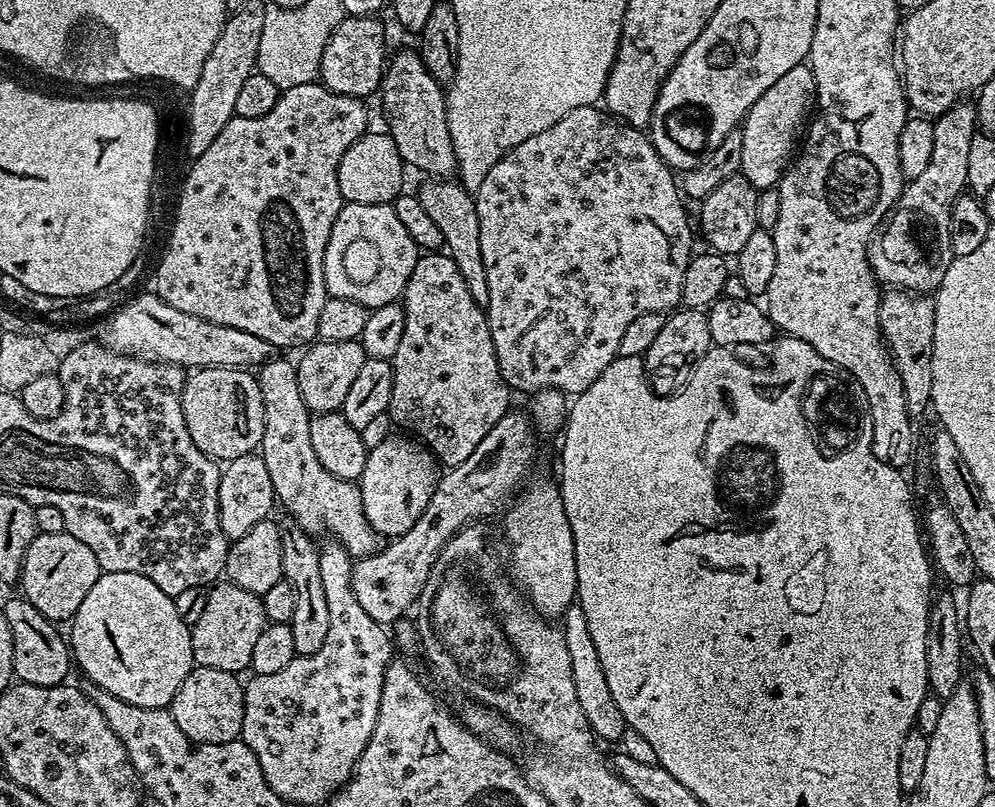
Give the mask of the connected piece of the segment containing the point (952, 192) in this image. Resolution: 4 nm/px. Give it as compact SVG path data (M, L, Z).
M961 102L935 117L933 130L934 150L930 163L918 178L905 183L882 231L868 246L868 264L881 285L907 288L921 294L935 293L954 259L950 214L956 199L968 188L971 140L978 133L975 103Z

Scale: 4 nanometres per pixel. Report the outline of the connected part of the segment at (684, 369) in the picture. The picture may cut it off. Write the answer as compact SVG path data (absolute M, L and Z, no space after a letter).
M686 307L673 311L658 330L658 338L654 338L650 350L642 358L644 372L648 375L648 384L653 392L660 396L675 396L691 380L701 358L708 355L708 349L713 344L707 311Z

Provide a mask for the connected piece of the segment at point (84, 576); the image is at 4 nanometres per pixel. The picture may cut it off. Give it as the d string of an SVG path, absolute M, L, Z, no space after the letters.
M65 531L58 534L41 532L26 550L18 588L24 599L29 600L34 610L41 612L47 620L68 622L101 574L98 558L94 558L94 550L90 550L86 542L78 542L78 538Z

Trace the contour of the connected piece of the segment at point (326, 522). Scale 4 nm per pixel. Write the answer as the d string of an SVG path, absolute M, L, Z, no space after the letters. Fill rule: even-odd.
M273 358L259 365L258 379L260 393L262 394L262 406L264 407L264 433L258 449L259 455L266 462L266 470L270 470L270 482L276 491L276 500L284 503L284 508L293 516L295 527L301 528L313 538L321 538L329 532L331 539L346 549L353 558L361 556L373 556L382 547L380 533L370 526L370 522L364 513L362 506L362 490L355 480L343 480L326 470L322 462L318 460L318 454L314 454L314 446L310 442L310 422L312 416L309 413L306 402L302 398L302 390L298 390L298 374L296 364L293 361Z

